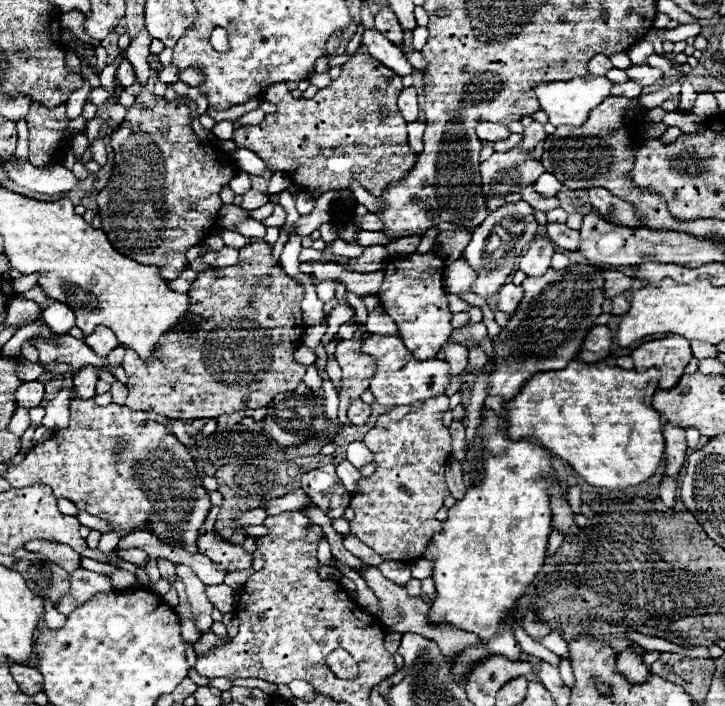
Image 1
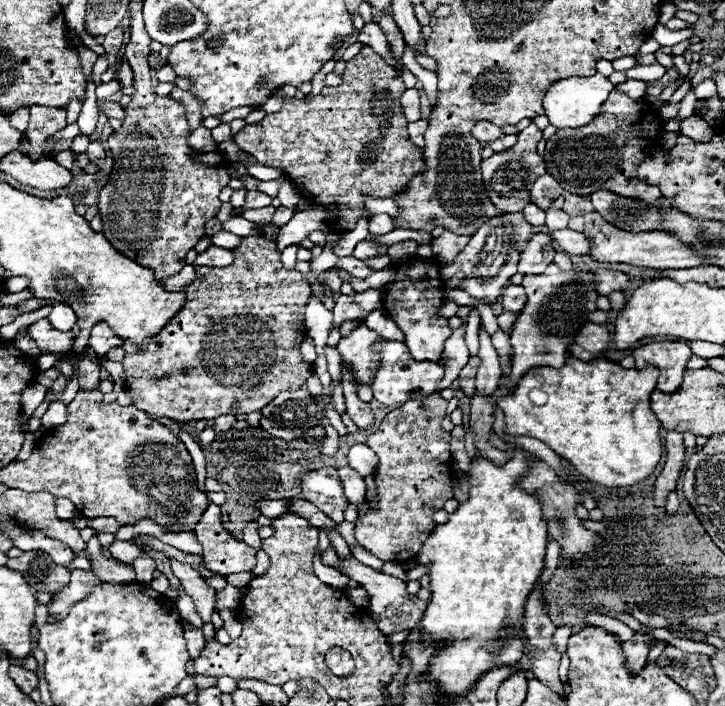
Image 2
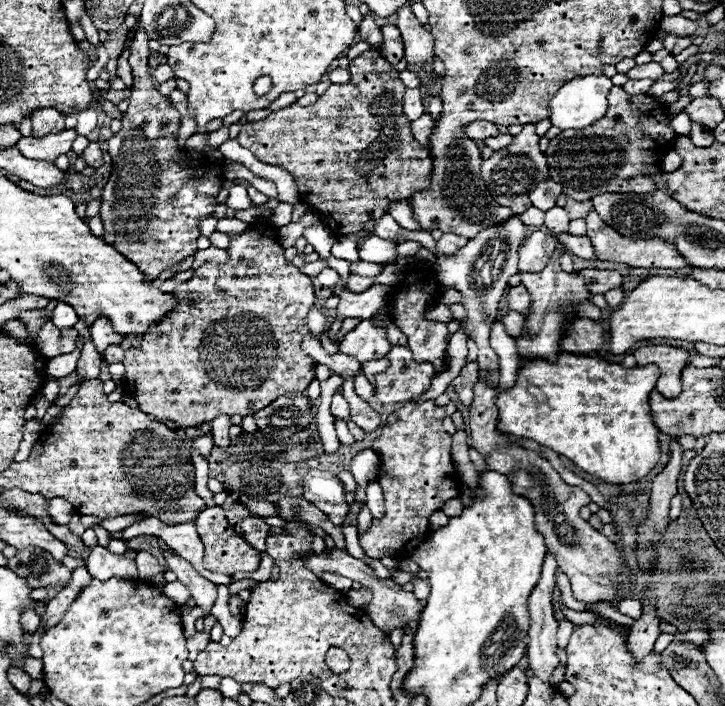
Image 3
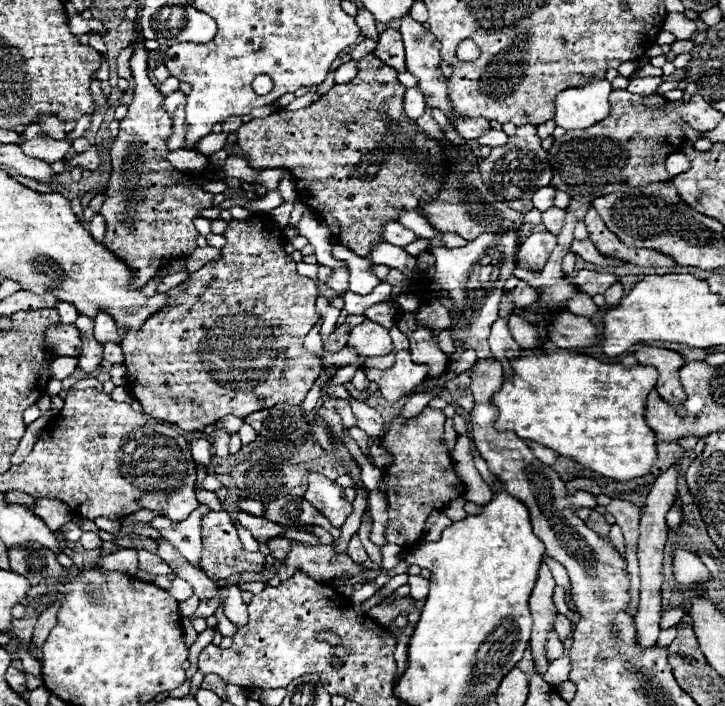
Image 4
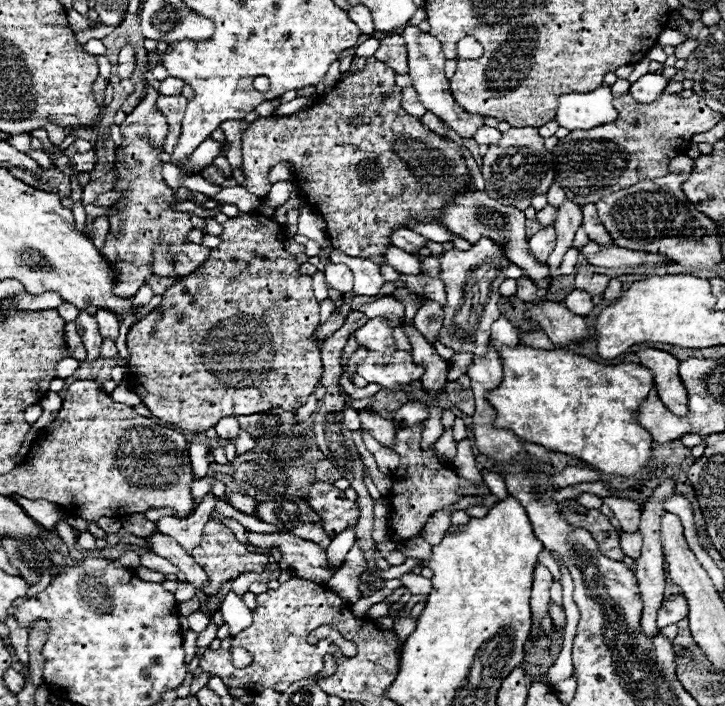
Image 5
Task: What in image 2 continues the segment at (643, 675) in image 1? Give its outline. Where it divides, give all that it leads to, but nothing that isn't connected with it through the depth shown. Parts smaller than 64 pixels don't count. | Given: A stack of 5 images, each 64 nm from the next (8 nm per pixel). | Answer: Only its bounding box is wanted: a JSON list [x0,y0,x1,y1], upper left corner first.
[622,626,652,674]

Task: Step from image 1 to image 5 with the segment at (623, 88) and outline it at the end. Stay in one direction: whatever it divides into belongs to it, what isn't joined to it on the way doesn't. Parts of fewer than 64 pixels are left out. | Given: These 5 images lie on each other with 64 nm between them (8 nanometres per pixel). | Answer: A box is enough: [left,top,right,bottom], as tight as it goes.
[630,74,668,102]

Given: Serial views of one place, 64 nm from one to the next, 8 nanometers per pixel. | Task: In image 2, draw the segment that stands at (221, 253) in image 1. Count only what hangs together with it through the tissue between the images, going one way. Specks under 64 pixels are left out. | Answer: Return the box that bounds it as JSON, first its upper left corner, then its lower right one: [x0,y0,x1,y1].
[194,246,234,268]

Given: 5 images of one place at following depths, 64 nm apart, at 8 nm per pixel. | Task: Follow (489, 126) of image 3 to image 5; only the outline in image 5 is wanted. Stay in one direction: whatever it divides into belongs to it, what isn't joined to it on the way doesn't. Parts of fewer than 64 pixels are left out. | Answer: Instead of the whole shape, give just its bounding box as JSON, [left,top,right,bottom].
[402,24,484,138]

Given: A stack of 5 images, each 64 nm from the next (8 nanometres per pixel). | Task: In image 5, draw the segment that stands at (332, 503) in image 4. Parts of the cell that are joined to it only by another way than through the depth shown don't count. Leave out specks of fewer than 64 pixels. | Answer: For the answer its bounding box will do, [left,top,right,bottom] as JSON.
[310,480,358,534]

